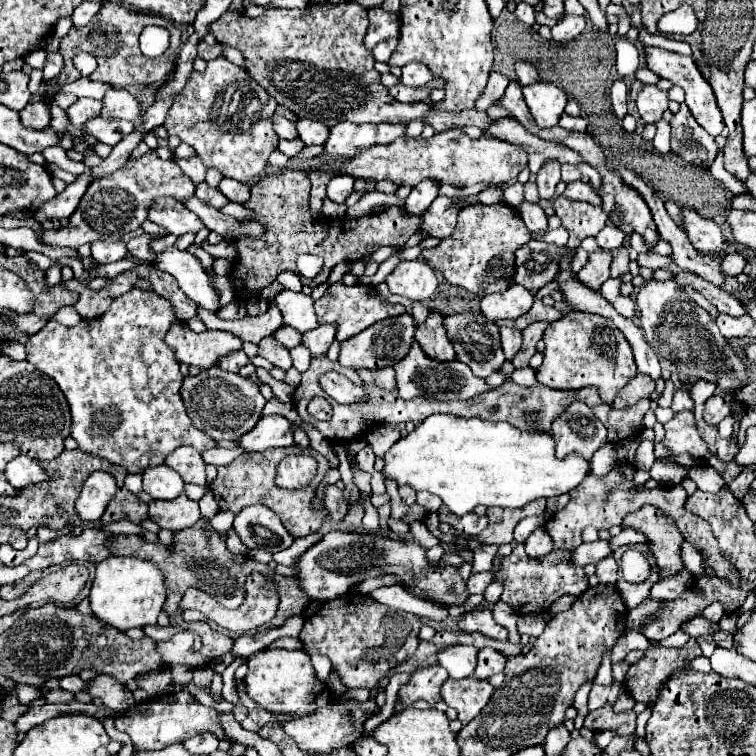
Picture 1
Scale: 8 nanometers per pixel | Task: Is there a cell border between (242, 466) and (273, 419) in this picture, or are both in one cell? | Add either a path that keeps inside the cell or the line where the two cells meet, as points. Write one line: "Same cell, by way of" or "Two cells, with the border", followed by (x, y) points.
Two cells, with the border (243, 453), (265, 452), (269, 449), (295, 446)

